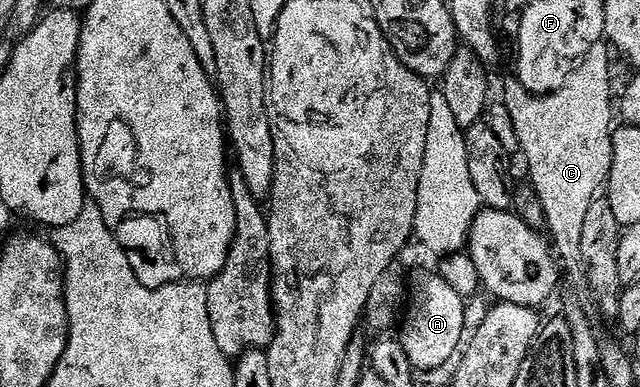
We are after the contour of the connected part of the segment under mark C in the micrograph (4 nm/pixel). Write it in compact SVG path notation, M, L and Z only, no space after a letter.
M603 44L594 46L567 83L551 94L531 94L515 76L511 76L503 86L501 102L506 106L509 120L513 120L513 128L517 131L519 154L527 161L527 174L531 177L529 186L541 200L545 228L551 232L549 238L552 243L577 244L581 240L589 206L600 197L606 187L607 177L611 175L613 98L611 102L611 58L606 49L608 47Z

